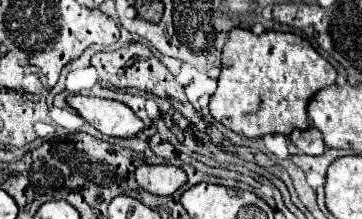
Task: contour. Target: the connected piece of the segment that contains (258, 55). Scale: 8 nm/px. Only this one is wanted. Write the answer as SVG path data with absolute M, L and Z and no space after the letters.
M235 27L231 29L225 47L221 51L221 75L219 85L211 97L209 111L215 121L223 123L231 131L243 137L263 137L267 133L289 135L293 129L307 129L307 103L309 99L323 87L335 83L335 67L323 59L309 41L295 33L281 33L281 31L263 31L255 35L249 29Z

